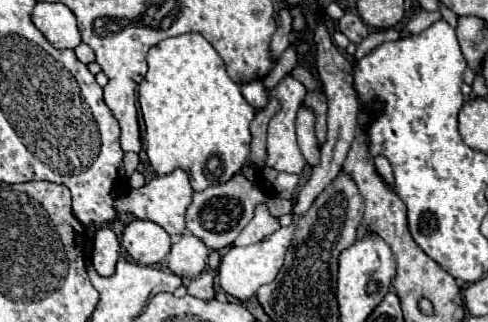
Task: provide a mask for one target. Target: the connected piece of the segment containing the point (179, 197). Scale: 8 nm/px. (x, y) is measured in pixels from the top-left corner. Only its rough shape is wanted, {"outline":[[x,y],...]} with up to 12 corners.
{"outline":[[183,169],[115,199],[115,211],[183,235],[193,187]]}

